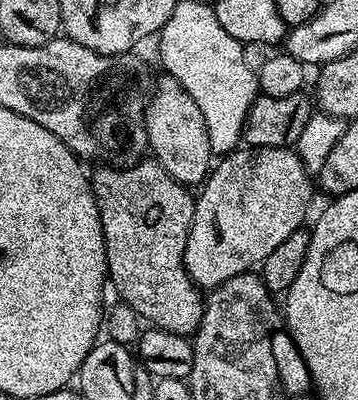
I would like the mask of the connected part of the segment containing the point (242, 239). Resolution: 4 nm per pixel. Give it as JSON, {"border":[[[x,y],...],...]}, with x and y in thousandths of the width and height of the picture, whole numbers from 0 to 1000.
{"border":[[[696,368],[693,373],[645,378],[637,388],[626,390],[626,395],[587,425],[581,448],[573,450],[567,465],[559,470],[559,478],[564,475],[561,488],[556,478],[545,498],[539,560],[528,575],[522,623],[517,625],[517,678],[536,693],[542,708],[564,723],[592,723],[609,718],[623,703],[645,703],[645,693],[704,680],[709,673],[726,670],[729,655],[735,655],[785,605],[802,603],[802,593],[813,593],[813,583],[844,575],[849,558],[841,555],[849,553],[852,535],[863,528],[863,505],[874,498],[874,458],[863,445],[869,445],[869,430],[852,418],[830,378],[802,368]]]}

